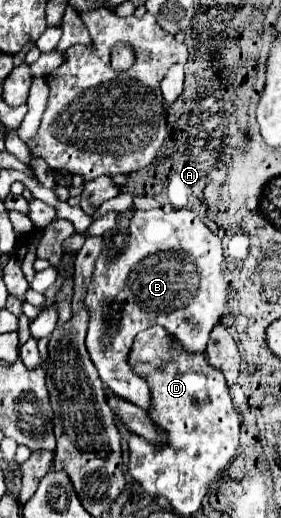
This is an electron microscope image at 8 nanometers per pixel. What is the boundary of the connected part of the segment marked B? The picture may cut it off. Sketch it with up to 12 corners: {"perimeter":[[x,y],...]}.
{"perimeter":[[136,210],[96,260],[86,346],[148,406],[126,364],[154,324],[206,350],[224,314],[222,240],[192,210]]}

